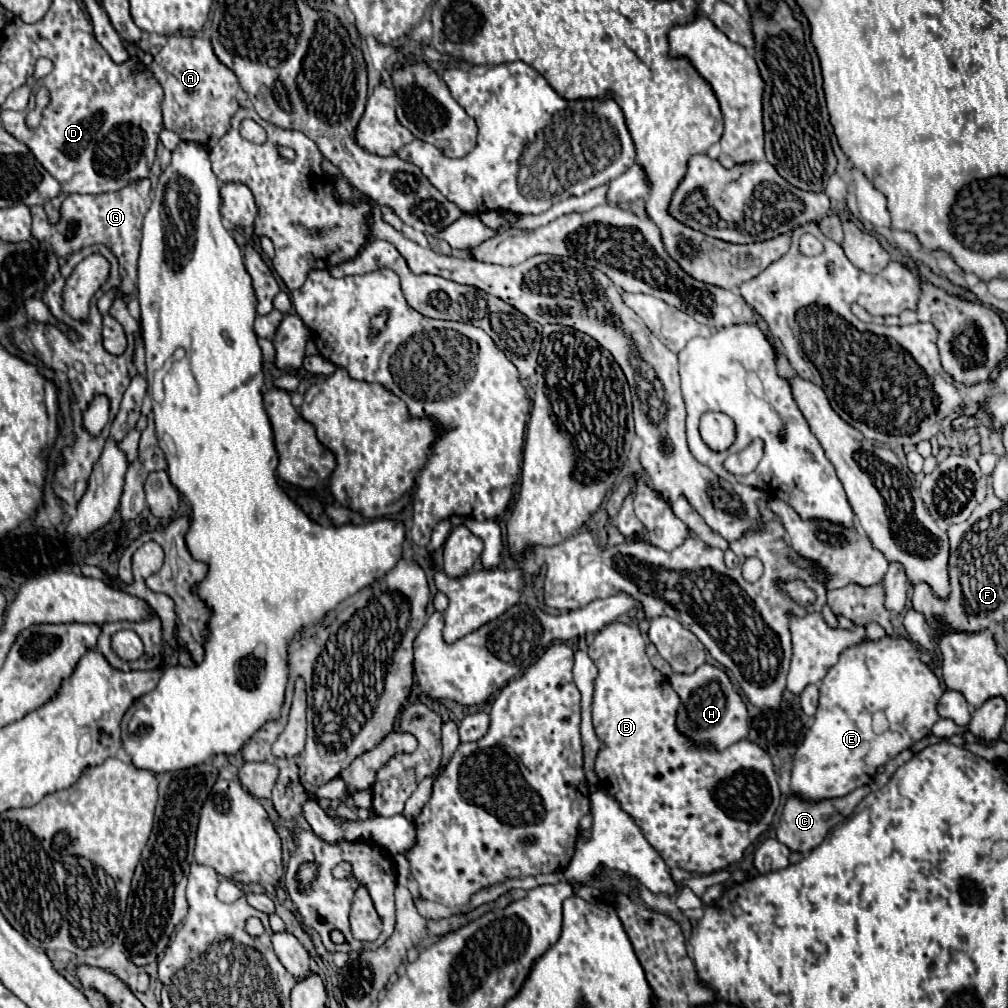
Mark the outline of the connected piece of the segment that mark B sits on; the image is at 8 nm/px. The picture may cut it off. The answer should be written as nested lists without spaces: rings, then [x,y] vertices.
[[[620,621],[606,625],[594,637],[594,641],[588,645],[588,655],[590,655],[590,659],[594,661],[594,665],[598,669],[598,675],[594,679],[594,695],[592,695],[592,723],[594,723],[594,731],[596,731],[598,739],[604,743],[604,747],[598,751],[598,757],[596,757],[596,775],[598,775],[600,785],[604,787],[604,791],[608,795],[612,795],[622,805],[622,809],[636,821],[642,835],[660,853],[660,857],[664,859],[664,863],[668,867],[680,867],[680,869],[692,873],[692,875],[708,875],[708,873],[716,873],[716,871],[728,867],[734,861],[740,861],[744,849],[750,843],[754,843],[760,833],[764,833],[768,829],[776,809],[780,807],[780,789],[778,789],[776,773],[774,773],[774,767],[772,767],[772,761],[770,761],[768,753],[762,747],[758,747],[756,743],[748,741],[748,739],[742,739],[742,741],[734,743],[732,747],[728,747],[724,751],[716,751],[708,743],[688,743],[688,739],[684,739],[684,735],[680,735],[680,731],[676,731],[676,711],[678,711],[678,705],[680,705],[680,697],[676,695],[676,691],[672,691],[672,685],[668,683],[668,677],[664,677],[648,661],[646,641],[640,635],[638,627],[630,627],[630,625],[620,623]]]

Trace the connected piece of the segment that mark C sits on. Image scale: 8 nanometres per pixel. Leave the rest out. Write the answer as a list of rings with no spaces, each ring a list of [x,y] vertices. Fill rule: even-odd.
[[[858,787],[856,791],[840,797],[840,799],[822,799],[822,801],[804,801],[798,795],[790,795],[786,797],[786,803],[782,805],[782,819],[780,819],[780,827],[776,829],[778,833],[778,841],[782,841],[790,851],[798,851],[798,853],[808,853],[814,847],[818,847],[822,843],[822,839],[826,837],[826,833],[830,831],[830,827],[846,821],[854,807],[870,793],[870,787]]]

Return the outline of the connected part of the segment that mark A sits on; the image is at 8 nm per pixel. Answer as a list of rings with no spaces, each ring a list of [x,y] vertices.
[[[170,37],[162,45],[160,53],[154,55],[154,61],[148,65],[148,71],[160,83],[164,89],[164,101],[162,101],[162,115],[164,115],[164,127],[178,133],[182,141],[194,141],[200,143],[206,151],[210,151],[226,133],[230,127],[232,115],[238,111],[238,101],[236,101],[236,91],[238,91],[238,79],[236,75],[222,65],[208,39],[202,37]]]

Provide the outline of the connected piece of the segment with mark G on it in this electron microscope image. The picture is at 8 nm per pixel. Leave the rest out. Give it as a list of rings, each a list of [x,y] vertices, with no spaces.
[[[140,179],[128,187],[102,193],[102,195],[68,195],[60,205],[60,221],[50,223],[44,207],[32,207],[32,235],[50,245],[58,259],[66,259],[90,245],[106,245],[120,263],[120,287],[122,295],[130,295],[136,289],[136,261],[140,251],[142,219],[150,207],[150,179]]]

